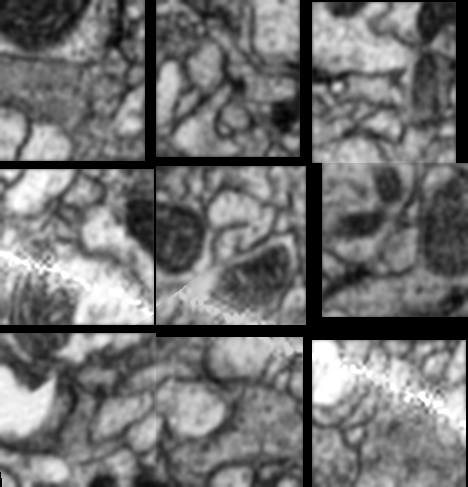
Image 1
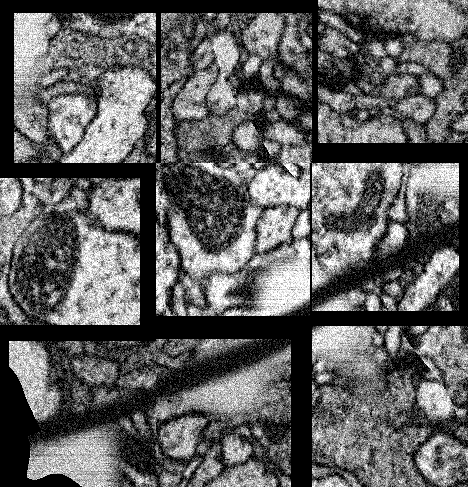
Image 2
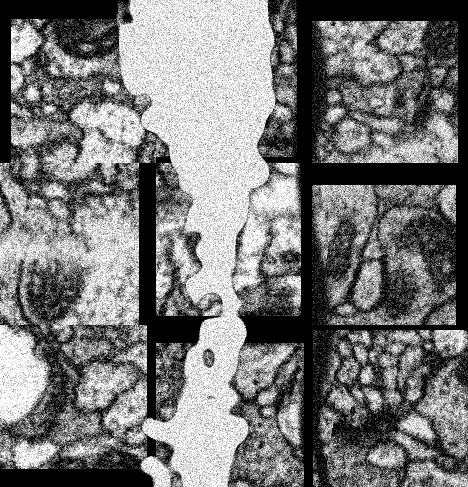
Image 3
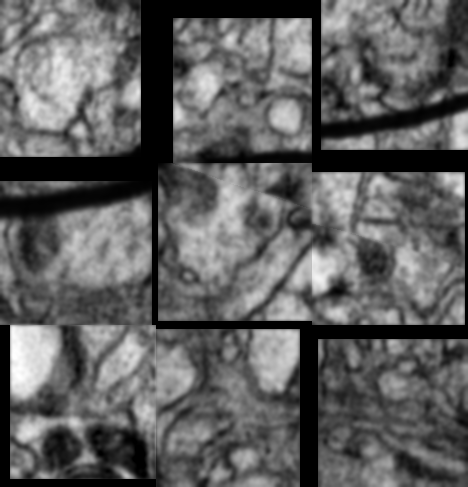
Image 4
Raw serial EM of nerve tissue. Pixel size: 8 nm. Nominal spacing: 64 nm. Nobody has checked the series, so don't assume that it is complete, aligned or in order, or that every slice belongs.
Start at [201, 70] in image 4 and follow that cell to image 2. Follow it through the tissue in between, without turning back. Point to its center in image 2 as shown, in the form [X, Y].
[223, 56]

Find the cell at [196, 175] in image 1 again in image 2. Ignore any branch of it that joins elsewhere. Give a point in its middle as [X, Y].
[243, 163]

